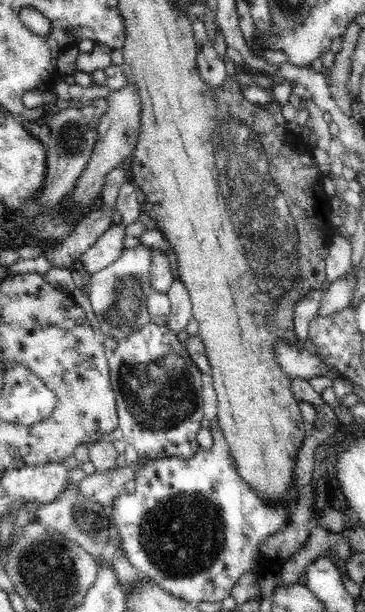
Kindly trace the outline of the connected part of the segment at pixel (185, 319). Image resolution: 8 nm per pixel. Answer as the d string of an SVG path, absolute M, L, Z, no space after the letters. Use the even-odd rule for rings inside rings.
M174 277L174 282L170 286L167 294L171 301L172 312L167 326L174 335L186 330L188 323L193 318L193 305L190 301L190 294L186 291L186 286L178 277Z

